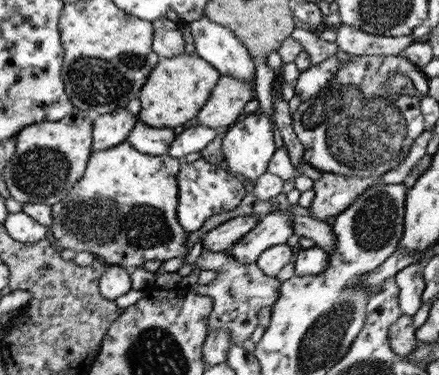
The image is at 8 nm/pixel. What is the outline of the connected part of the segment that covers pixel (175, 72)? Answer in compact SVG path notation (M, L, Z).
M183 53L180 56L164 59L151 70L147 81L139 92L138 100L140 100L141 108L138 120L142 121L144 125L153 128L170 128L174 129L177 126L184 125L198 115L201 108L209 99L212 89L217 86L217 82L221 73L216 70L214 66L206 62L204 58L200 57L198 53Z

